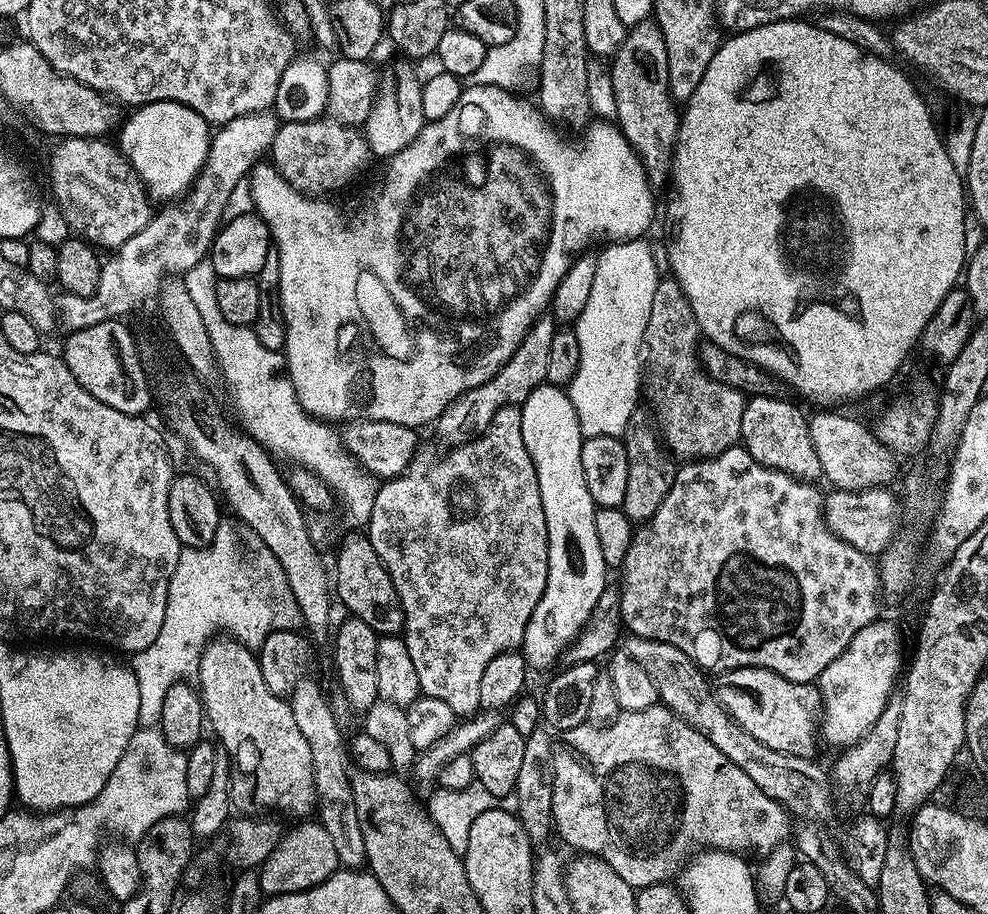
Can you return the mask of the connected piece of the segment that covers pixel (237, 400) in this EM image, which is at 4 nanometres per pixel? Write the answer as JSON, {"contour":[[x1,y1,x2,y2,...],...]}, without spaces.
{"contour":[[208,258,198,262,198,266,194,266,184,276,190,298,194,298,194,306,198,306,202,322,206,322,219,379,224,379,232,395,232,404,240,415,239,423,243,431,253,436,269,453,274,448,292,448,292,452,300,452,300,460,303,462,348,460,351,454,344,446,341,433,335,432,331,423,318,420,302,410,286,371,283,351,266,350,266,346,258,342,255,327,234,326,234,322,228,322,222,316,222,310,218,308,217,279,214,266]]}

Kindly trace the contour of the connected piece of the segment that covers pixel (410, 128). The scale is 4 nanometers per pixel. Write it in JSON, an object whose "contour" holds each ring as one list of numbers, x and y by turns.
{"contour":[[396,58,392,64,392,76,381,75,376,90,376,100,372,103,370,114,362,125,362,135,373,157,387,158,398,154,424,129,426,123,422,114,421,77,416,77,413,65,407,59]]}

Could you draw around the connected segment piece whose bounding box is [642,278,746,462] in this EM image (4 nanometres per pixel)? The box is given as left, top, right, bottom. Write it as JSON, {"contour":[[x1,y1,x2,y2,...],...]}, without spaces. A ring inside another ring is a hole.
{"contour":[[674,278,660,279,654,290,654,302,650,306,650,322,646,322,643,346,646,353,646,371,642,376,642,396,646,404,648,400,653,414,656,415,654,424,663,443,670,449,673,457,681,456,679,459,684,462,709,460,712,456,718,456,726,449,737,447,741,443,740,431,746,397,738,390,722,386,722,382,708,376,698,355,701,343,702,333,682,286]]}

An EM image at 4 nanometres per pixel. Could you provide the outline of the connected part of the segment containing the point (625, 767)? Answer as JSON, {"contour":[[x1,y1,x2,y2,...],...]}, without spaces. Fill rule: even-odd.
{"contour":[[659,702,646,710,638,710,637,712,621,711,619,716,603,726,596,722,579,724,569,732,563,733,562,739,564,739,564,744,568,748,559,749,555,753,555,784,553,786,555,835,557,837,560,835,570,847,577,848,575,850,577,853,597,856,599,860,605,860,614,870,614,874,618,874,618,878,622,878,622,882,626,882,634,890,648,887,651,884,662,884,671,881,693,851,693,849,691,850,692,843,704,843,704,846,718,850,744,850,740,848,749,848,752,852,767,854,773,852,778,845,789,839,790,824,788,828,788,816,784,813,785,805,779,800,770,798,762,790,758,790,758,786,754,786,754,782,750,778,750,774,746,774,746,770,734,766,734,762,730,762,730,758,726,758,726,754,722,754,722,750,718,750,718,746,714,746,714,742,710,742,699,730,691,728,684,719,675,716,669,708,664,707],[611,776,612,793,608,793,604,787,607,786,608,779]]}

